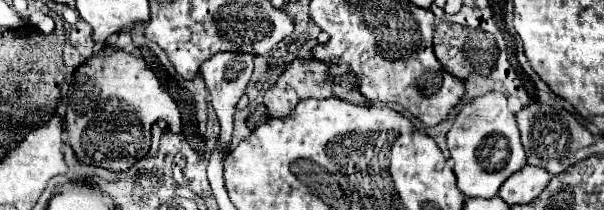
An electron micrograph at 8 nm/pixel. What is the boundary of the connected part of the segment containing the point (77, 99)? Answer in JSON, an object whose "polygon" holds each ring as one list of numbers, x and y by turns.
{"polygon":[[111,45,103,49,105,55,93,55,81,63,67,85,65,141,73,147,79,161,125,171,149,151,151,125,163,119,159,111,163,87,143,59]]}

